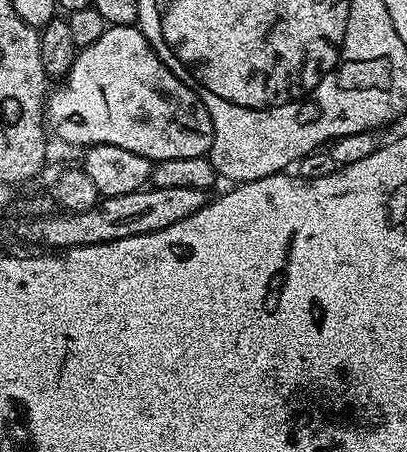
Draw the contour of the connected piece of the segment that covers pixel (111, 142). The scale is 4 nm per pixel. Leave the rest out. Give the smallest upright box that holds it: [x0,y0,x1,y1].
[44,26,214,162]

